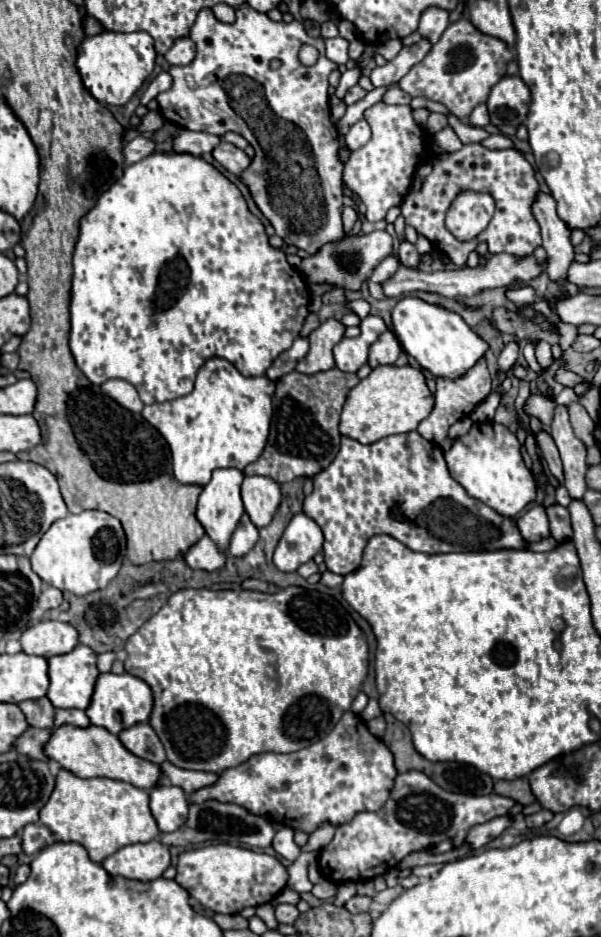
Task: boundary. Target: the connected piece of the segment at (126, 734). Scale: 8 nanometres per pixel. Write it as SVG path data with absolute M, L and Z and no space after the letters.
M136 723L128 729L122 729L118 733L118 739L124 743L124 747L128 751L132 751L134 755L152 761L156 765L166 761L166 753L164 747L158 739L158 735L154 735L154 729L148 723Z

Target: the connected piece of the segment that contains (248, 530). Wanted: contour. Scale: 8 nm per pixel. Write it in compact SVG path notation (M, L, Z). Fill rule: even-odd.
M242 515L242 519L230 539L228 553L234 557L242 557L254 547L256 541L258 541L258 529L250 523L250 519L246 519L246 515Z

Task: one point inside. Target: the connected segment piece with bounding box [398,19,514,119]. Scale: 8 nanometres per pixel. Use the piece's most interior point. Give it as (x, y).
(463, 66)

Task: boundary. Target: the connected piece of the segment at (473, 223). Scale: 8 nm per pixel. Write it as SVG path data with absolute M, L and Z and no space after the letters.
M466 191L458 195L446 215L446 227L460 241L470 241L486 229L494 215L494 199L486 193Z

